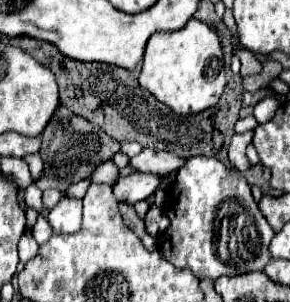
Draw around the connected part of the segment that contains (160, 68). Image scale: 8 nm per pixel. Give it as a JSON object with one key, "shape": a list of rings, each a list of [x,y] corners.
{"shape":[[[190,19],[178,31],[154,33],[146,43],[138,85],[176,115],[200,113],[214,107],[226,87],[224,55],[216,31],[206,23]]]}

